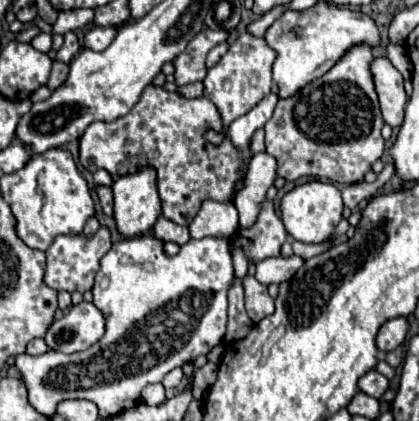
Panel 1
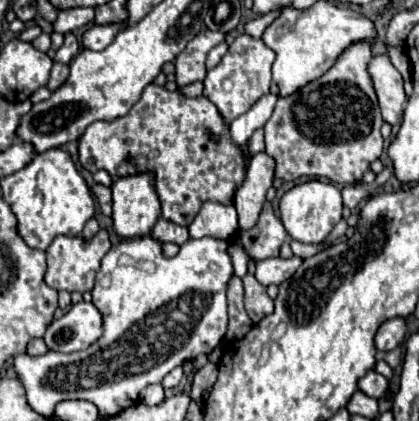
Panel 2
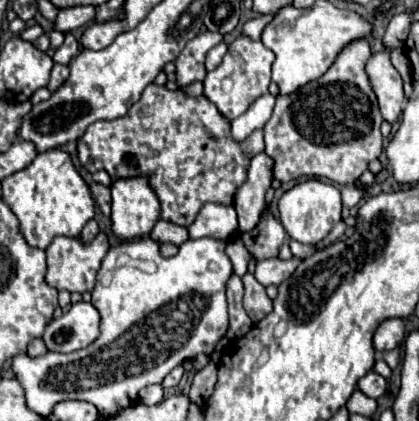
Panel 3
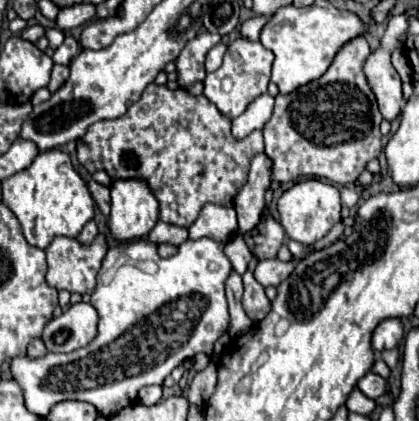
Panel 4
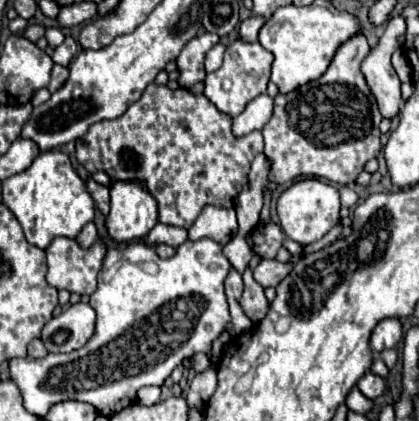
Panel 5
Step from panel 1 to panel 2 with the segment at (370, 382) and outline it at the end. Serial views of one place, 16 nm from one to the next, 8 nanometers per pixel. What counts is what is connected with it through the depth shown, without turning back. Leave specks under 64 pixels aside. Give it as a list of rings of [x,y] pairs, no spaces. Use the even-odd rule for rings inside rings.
[[[370,370],[366,376],[358,380],[358,388],[372,398],[382,398],[384,392],[388,390],[388,380],[382,374],[378,374],[376,370]]]

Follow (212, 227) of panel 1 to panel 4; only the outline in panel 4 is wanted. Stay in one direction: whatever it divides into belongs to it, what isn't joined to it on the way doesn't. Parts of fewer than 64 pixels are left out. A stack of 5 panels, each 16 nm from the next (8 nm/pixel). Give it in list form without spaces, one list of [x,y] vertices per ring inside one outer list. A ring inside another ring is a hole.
[[[206,204],[196,222],[188,228],[190,240],[198,238],[214,238],[220,242],[230,242],[232,236],[238,232],[238,222],[236,222],[236,210],[232,206],[216,206],[216,204]]]

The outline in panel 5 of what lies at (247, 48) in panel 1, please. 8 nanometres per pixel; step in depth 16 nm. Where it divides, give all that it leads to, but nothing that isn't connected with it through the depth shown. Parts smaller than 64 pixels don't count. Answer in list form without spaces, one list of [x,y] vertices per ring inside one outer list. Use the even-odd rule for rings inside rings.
[[[234,40],[224,54],[224,62],[216,72],[210,72],[204,80],[204,96],[224,114],[230,114],[230,118],[236,118],[240,112],[244,112],[246,104],[254,100],[256,96],[266,92],[266,86],[270,82],[270,66],[272,66],[272,52],[262,48],[260,42],[246,42],[246,40]]]

